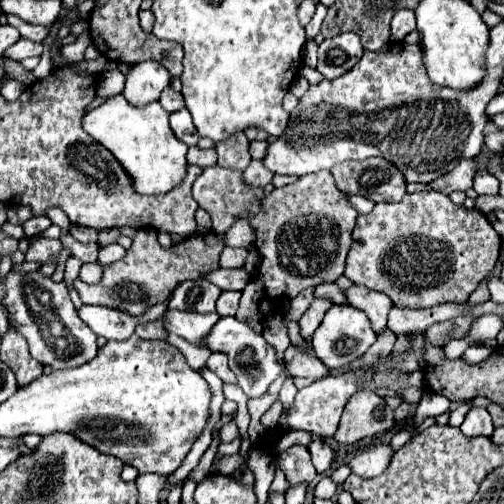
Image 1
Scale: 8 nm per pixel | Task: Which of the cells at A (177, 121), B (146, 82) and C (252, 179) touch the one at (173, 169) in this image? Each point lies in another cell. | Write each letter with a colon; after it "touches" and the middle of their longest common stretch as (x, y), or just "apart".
A: touches (173, 132)
B: touches (137, 105)
C: apart

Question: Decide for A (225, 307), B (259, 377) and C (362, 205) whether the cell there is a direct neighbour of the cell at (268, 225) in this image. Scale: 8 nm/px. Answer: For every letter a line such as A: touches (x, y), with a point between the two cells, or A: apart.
A: touches (238, 303)
B: touches (242, 321)
C: touches (348, 204)

